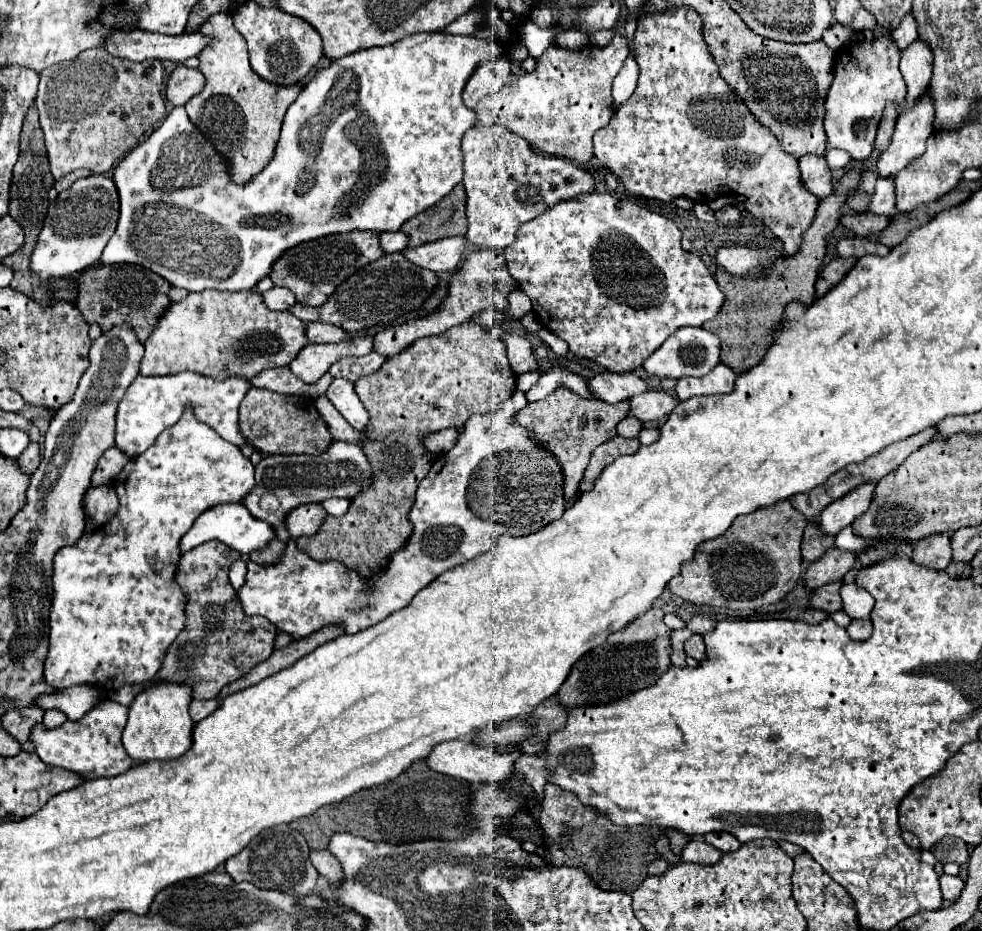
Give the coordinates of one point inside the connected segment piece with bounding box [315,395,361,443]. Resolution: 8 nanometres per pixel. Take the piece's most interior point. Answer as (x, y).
(339, 428)

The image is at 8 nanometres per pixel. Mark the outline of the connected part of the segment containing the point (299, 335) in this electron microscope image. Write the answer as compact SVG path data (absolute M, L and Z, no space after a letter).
M251 289L251 291L239 291L239 293L219 293L219 291L201 291L201 293L189 293L183 301L179 303L171 303L167 307L167 311L161 315L161 319L157 321L157 325L153 327L151 335L147 337L145 341L145 355L143 355L143 361L141 361L141 373L143 375L175 375L175 373L181 373L181 371L193 371L193 373L201 373L205 377L211 377L211 379L227 379L227 377L243 377L243 379L253 379L257 373L265 371L265 369L273 369L273 367L285 367L289 365L295 355L309 343L305 331L303 331L305 323L301 319L297 319L295 315L287 313L287 311L271 311L267 309L267 305L263 303L263 297L257 289Z

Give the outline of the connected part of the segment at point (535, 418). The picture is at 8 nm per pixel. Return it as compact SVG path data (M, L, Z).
M555 391L543 401L528 403L515 415L515 421L533 433L533 439L539 447L547 449L561 467L563 473L563 495L565 499L573 499L579 491L579 483L589 465L591 453L601 443L615 437L615 427L629 415L629 401L619 401L615 405L607 405L605 401L589 401L579 399L579 395L571 395L571 391Z

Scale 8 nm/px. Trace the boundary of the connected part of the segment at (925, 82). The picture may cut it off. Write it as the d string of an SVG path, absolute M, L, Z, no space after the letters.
M919 41L911 43L901 53L901 73L907 83L907 95L897 107L899 113L911 109L925 95L931 79L931 49Z

